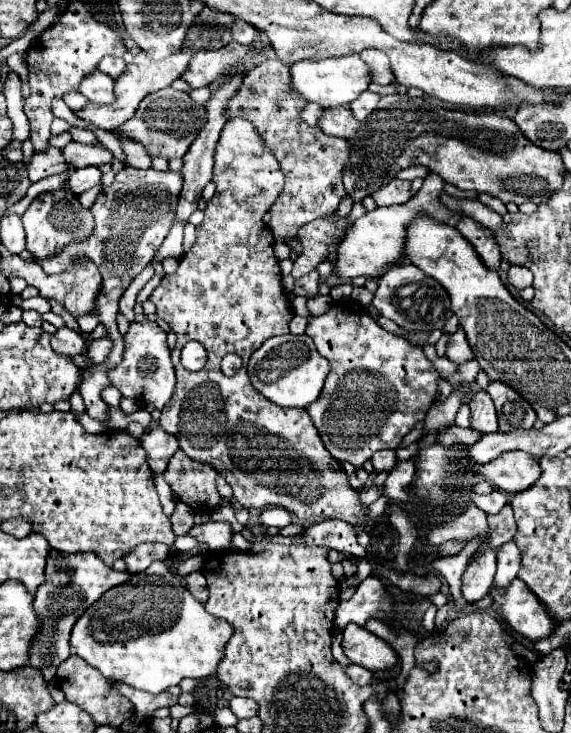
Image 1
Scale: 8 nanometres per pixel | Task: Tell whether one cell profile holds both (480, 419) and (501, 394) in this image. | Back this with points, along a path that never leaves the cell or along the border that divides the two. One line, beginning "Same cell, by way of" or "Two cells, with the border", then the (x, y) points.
Two cells, with the border (486, 390), (486, 393), (490, 395), (491, 400), (494, 402), (497, 411), (499, 430)

